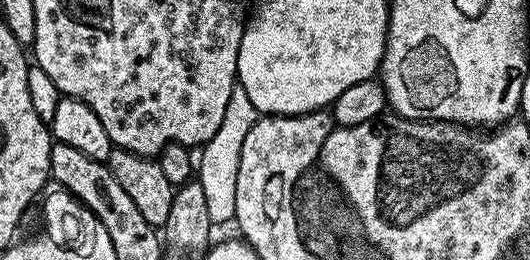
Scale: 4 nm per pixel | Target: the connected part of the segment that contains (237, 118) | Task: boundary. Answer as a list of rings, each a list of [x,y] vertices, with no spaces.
[[[237,86],[230,94],[230,106],[226,106],[226,118],[222,118],[222,126],[218,126],[218,134],[203,145],[201,156],[198,156],[198,179],[206,194],[206,210],[210,210],[213,225],[220,226],[236,219],[236,199],[234,186],[238,182],[238,162],[242,158],[242,142],[246,142],[246,134],[250,134],[250,126],[254,126],[258,113],[254,102],[246,98],[246,90]]]

